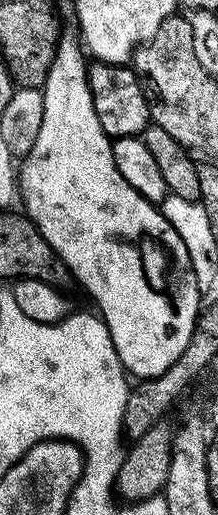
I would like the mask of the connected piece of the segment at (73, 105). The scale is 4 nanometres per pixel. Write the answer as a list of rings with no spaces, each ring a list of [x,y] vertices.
[[[71,32],[61,33],[51,69],[41,87],[44,122],[40,122],[40,134],[36,134],[32,150],[21,157],[16,188],[20,200],[26,203],[25,215],[70,268],[71,277],[79,280],[83,290],[98,303],[97,311],[108,326],[112,346],[116,346],[123,368],[131,377],[151,380],[153,376],[164,374],[164,370],[184,354],[192,338],[202,304],[202,293],[196,286],[198,274],[180,234],[176,234],[164,213],[128,186],[124,174],[116,170],[114,145],[104,126],[100,126],[100,118],[96,118],[86,81],[88,56],[79,37]]]

